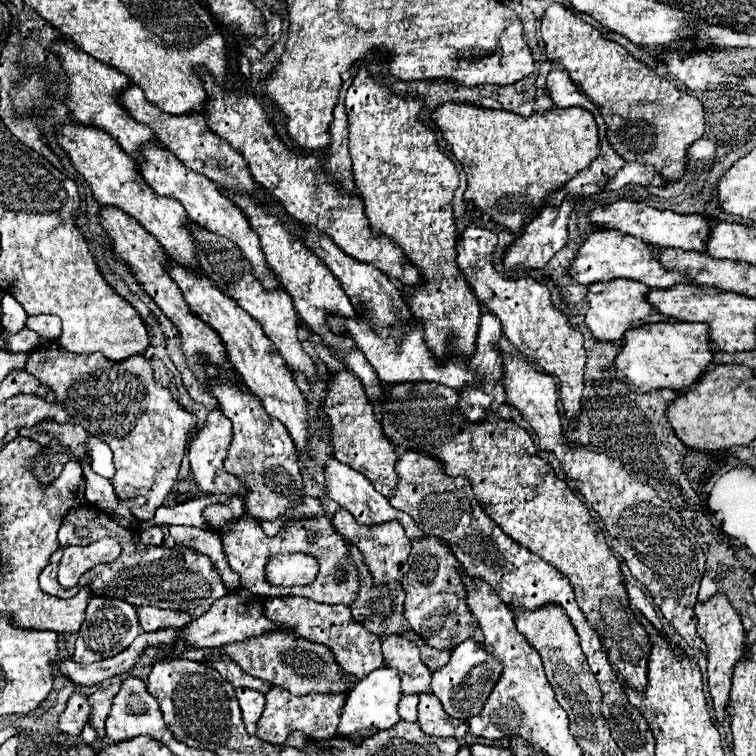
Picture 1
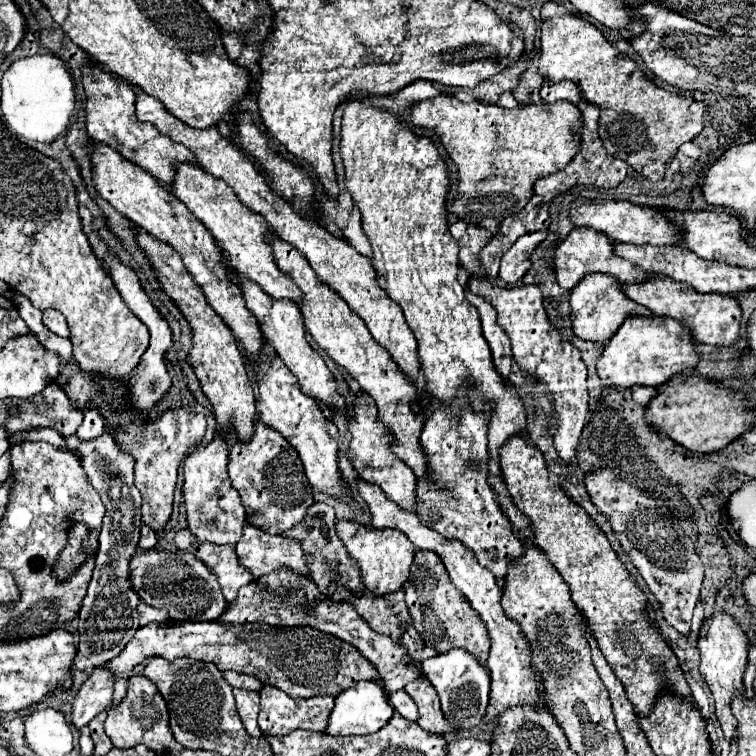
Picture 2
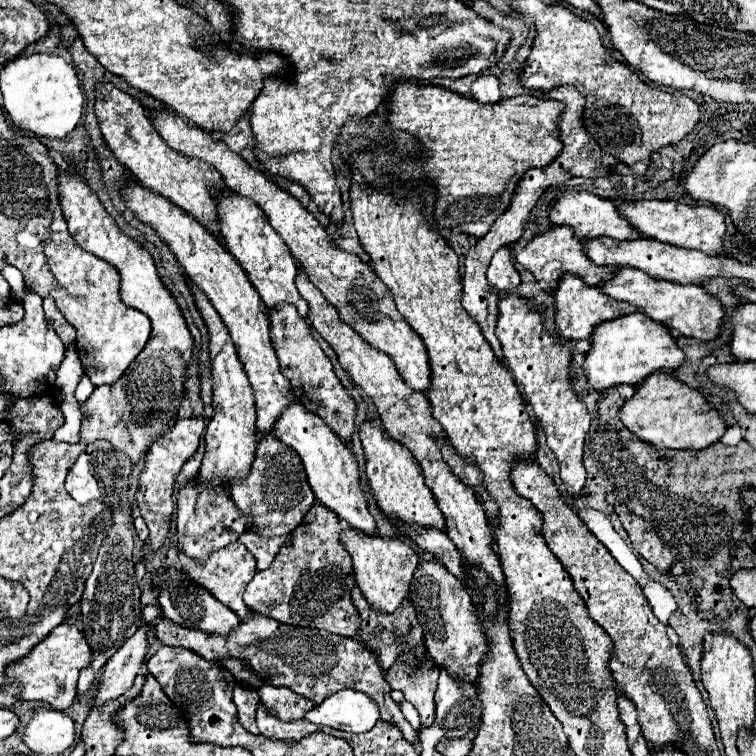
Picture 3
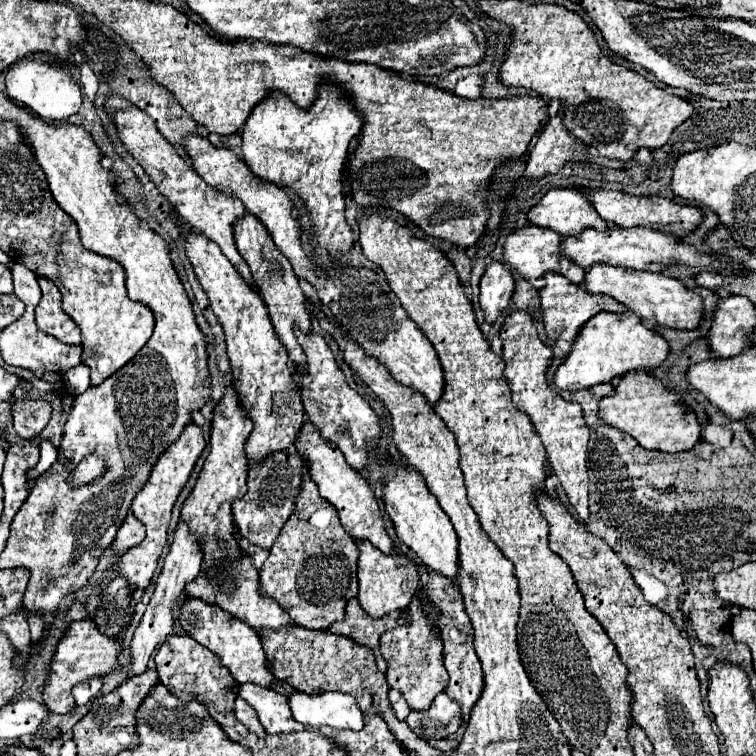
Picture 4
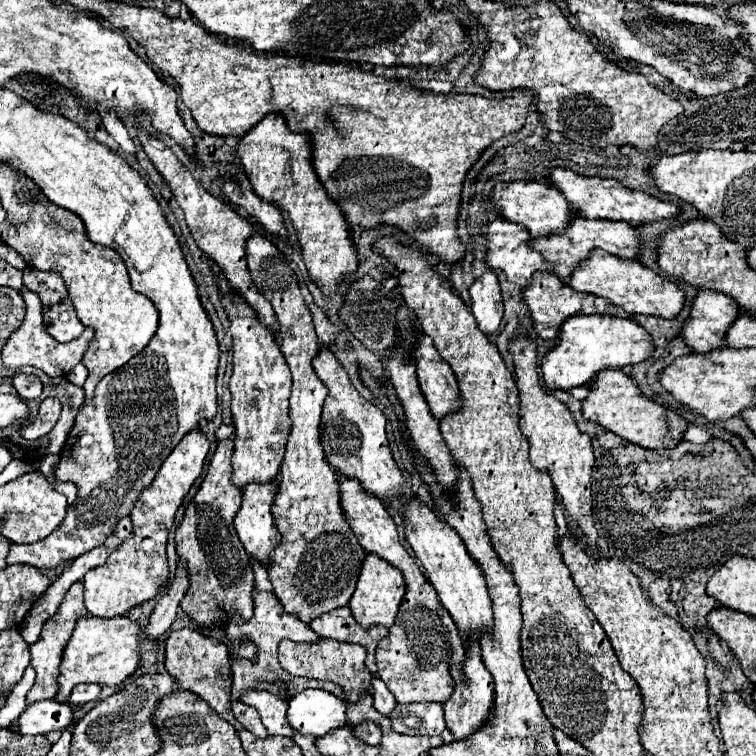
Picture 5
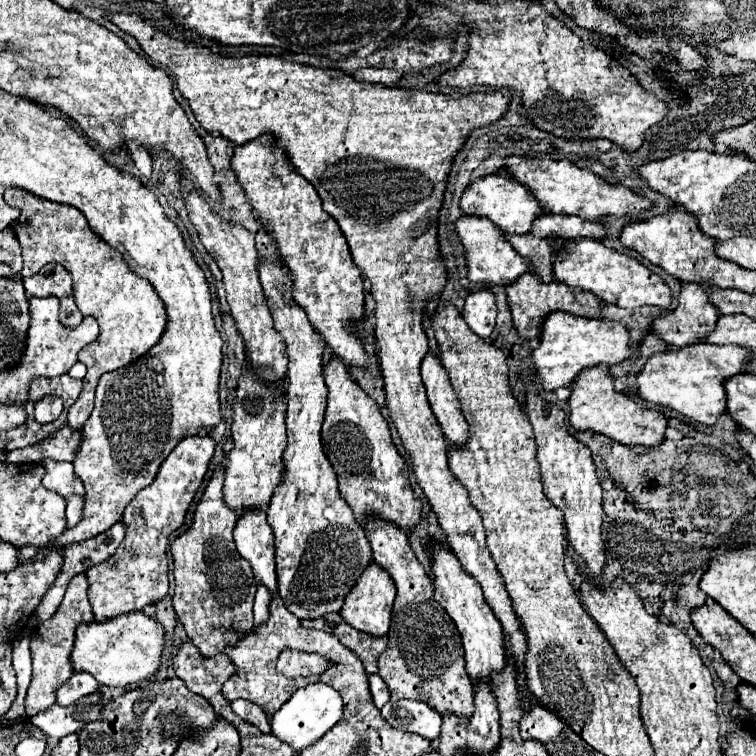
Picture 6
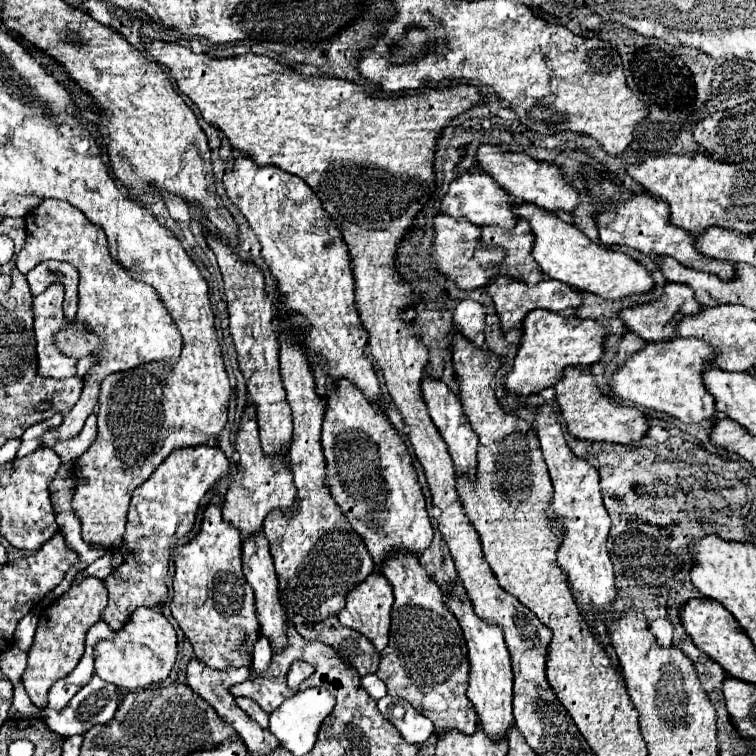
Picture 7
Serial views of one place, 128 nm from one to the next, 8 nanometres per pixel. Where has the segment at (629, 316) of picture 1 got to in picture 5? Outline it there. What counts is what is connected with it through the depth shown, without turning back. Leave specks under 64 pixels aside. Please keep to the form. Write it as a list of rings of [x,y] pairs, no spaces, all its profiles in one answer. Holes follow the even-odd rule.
[[[536,272],[532,276],[530,286],[522,290],[522,296],[530,310],[532,326],[536,328],[536,334],[542,340],[554,340],[558,336],[562,320],[566,320],[568,316],[574,316],[574,314],[612,314],[614,316],[614,314],[618,314],[618,308],[614,304],[610,304],[608,300],[594,296],[594,294],[576,292],[568,284],[564,284],[556,276],[552,276],[550,272]]]

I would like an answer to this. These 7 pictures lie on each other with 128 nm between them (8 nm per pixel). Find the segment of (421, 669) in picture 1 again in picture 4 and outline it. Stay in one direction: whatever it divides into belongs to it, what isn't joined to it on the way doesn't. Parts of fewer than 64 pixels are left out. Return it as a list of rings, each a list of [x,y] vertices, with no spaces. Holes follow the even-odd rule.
[[[304,466],[304,478],[300,492],[294,498],[294,512],[284,524],[276,544],[270,548],[270,556],[260,570],[260,588],[264,594],[272,596],[290,616],[296,620],[298,626],[310,630],[326,630],[332,622],[344,618],[344,604],[348,598],[358,594],[358,546],[354,538],[340,526],[336,508],[318,496],[318,486],[308,474],[308,466]]]

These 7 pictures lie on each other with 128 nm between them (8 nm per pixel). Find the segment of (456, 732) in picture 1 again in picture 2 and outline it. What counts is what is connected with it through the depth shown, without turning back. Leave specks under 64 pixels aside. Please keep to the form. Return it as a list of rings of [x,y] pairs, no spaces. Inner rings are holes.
[[[418,676],[416,680],[412,680],[410,684],[404,686],[404,692],[416,702],[420,718],[418,718],[418,726],[422,730],[434,732],[434,734],[444,734],[444,732],[452,732],[454,728],[450,728],[442,716],[440,710],[440,702],[438,702],[438,694],[432,688],[432,684],[428,682],[426,676]]]

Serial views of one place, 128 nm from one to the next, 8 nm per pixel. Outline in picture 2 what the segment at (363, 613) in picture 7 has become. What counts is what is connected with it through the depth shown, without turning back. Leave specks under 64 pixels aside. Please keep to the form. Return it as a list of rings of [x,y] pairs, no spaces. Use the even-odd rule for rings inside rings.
[[[340,520],[336,524],[336,532],[338,538],[344,542],[344,546],[348,548],[348,554],[358,562],[362,582],[370,592],[374,592],[376,596],[386,596],[390,592],[398,592],[404,586],[404,582],[410,576],[416,546],[402,532],[392,532],[390,528],[374,530],[348,520]]]

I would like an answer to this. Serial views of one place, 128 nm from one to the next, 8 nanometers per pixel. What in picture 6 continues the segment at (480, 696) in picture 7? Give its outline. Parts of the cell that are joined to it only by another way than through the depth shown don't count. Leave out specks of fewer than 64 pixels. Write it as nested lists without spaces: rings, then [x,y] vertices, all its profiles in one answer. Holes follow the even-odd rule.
[[[428,544],[428,552],[432,554],[432,570],[434,570],[434,598],[436,602],[448,612],[448,616],[456,622],[456,628],[462,636],[464,652],[466,652],[466,672],[472,680],[474,686],[478,684],[488,684],[492,686],[492,674],[502,672],[508,656],[506,656],[506,644],[504,644],[504,634],[498,618],[486,604],[482,596],[480,584],[464,572],[460,562],[450,550],[444,548],[434,548]]]

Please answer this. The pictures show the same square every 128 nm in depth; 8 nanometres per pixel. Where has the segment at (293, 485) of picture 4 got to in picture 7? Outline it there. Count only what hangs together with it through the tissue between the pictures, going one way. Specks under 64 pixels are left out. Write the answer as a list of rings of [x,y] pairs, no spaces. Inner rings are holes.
[[[260,532],[260,536],[256,536],[256,540],[244,540],[244,544],[242,544],[242,568],[244,568],[244,576],[246,576],[248,584],[252,584],[252,588],[254,588],[260,632],[262,632],[262,636],[268,638],[272,652],[280,654],[284,650],[284,646],[288,646],[286,630],[290,626],[288,626],[288,620],[286,620],[286,610],[282,608],[280,598],[278,598],[278,580],[276,580],[270,550],[268,550],[268,542],[266,542],[262,532]]]

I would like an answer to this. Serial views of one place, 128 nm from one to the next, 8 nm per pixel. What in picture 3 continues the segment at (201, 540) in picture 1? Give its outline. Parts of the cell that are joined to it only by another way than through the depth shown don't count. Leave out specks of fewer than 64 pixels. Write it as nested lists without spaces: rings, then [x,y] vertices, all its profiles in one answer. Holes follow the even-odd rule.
[[[236,542],[236,544],[230,544],[228,548],[222,548],[222,550],[216,550],[212,552],[212,556],[204,562],[204,564],[194,564],[194,560],[184,560],[180,558],[182,562],[182,570],[188,574],[188,578],[192,582],[196,582],[198,586],[206,588],[218,602],[222,602],[224,606],[228,606],[232,612],[236,612],[242,620],[246,618],[254,618],[256,614],[244,604],[242,600],[242,594],[248,586],[248,582],[254,578],[256,574],[256,558],[246,550],[244,544]]]

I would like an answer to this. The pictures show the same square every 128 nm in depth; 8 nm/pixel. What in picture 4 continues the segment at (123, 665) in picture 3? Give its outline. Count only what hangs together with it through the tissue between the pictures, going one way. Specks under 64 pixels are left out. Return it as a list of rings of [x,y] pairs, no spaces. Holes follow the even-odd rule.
[[[180,522],[174,530],[174,542],[170,546],[170,552],[164,560],[164,568],[162,568],[162,574],[158,576],[158,582],[156,582],[156,590],[154,590],[154,596],[150,600],[150,604],[146,606],[146,612],[142,616],[142,622],[138,624],[136,632],[134,632],[134,638],[132,638],[132,644],[130,644],[130,650],[132,650],[132,666],[130,666],[130,674],[142,674],[148,666],[148,660],[150,656],[154,654],[154,650],[166,640],[168,634],[172,634],[174,630],[174,608],[178,606],[180,602],[180,594],[186,590],[186,586],[198,576],[200,572],[200,546],[196,544],[196,538],[188,532],[188,526],[184,522]]]

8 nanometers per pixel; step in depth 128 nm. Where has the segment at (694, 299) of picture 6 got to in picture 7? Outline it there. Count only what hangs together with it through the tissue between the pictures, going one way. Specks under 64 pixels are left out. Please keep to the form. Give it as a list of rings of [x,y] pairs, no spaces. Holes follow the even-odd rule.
[[[666,282],[664,288],[662,288],[662,296],[658,300],[648,302],[648,304],[636,304],[632,308],[624,308],[624,310],[618,312],[618,318],[624,322],[624,326],[630,332],[638,334],[646,342],[660,342],[660,340],[674,338],[676,318],[680,320],[680,316],[684,316],[688,312],[698,312],[698,310],[700,310],[700,304],[694,300],[694,292],[686,284]]]

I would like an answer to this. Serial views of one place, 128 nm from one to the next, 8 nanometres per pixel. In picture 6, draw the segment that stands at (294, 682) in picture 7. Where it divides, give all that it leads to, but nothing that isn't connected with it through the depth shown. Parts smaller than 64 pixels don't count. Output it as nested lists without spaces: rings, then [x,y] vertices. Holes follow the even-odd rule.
[[[284,650],[284,654],[278,658],[276,670],[278,674],[286,678],[296,678],[296,676],[308,676],[308,674],[320,674],[328,668],[328,660],[316,654],[308,652],[296,652],[296,650]]]

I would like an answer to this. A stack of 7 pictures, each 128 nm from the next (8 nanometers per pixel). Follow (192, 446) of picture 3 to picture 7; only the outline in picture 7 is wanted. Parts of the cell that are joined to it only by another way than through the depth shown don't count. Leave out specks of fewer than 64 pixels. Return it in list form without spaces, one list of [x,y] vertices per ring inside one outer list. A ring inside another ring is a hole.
[[[216,444],[178,448],[174,450],[154,474],[134,490],[128,510],[124,546],[120,548],[124,562],[106,580],[108,606],[104,616],[114,630],[122,630],[138,606],[162,606],[168,600],[166,574],[172,554],[172,544],[184,538],[196,520],[202,498],[214,482],[230,476],[230,462]]]

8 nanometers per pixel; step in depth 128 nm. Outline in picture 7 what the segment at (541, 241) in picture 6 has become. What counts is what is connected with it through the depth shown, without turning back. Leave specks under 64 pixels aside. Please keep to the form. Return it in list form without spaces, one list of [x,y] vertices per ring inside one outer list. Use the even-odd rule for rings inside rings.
[[[518,220],[514,228],[500,228],[500,226],[480,226],[480,242],[498,246],[506,252],[504,260],[494,266],[496,274],[510,276],[524,284],[536,284],[542,280],[540,268],[536,268],[530,248],[532,248],[532,230],[528,228],[526,220]]]

